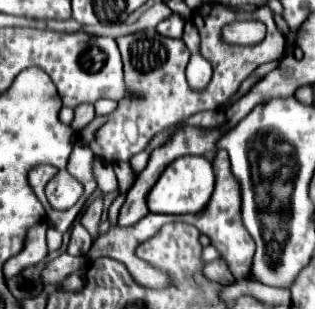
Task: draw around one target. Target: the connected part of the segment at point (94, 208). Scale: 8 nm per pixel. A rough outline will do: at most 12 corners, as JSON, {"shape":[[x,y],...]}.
{"shape":[[104,193],[86,207],[82,225],[98,237]]}

